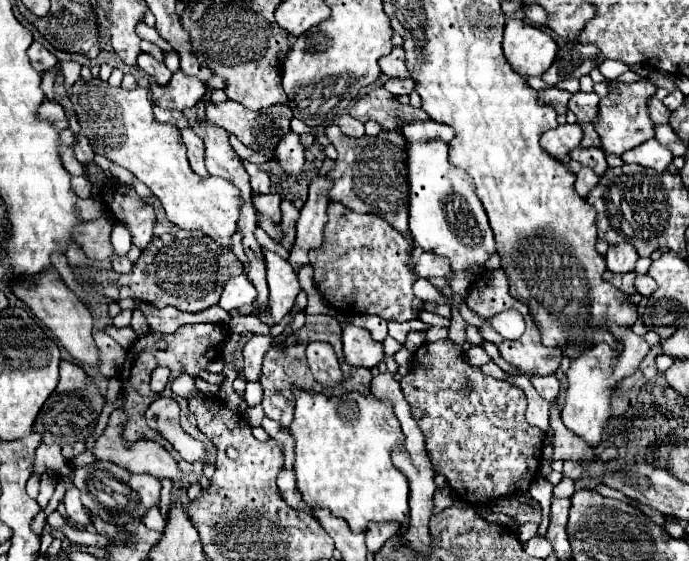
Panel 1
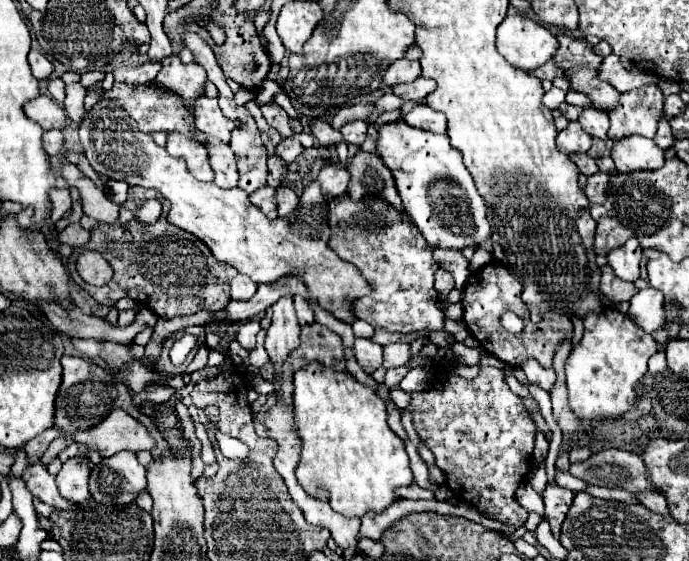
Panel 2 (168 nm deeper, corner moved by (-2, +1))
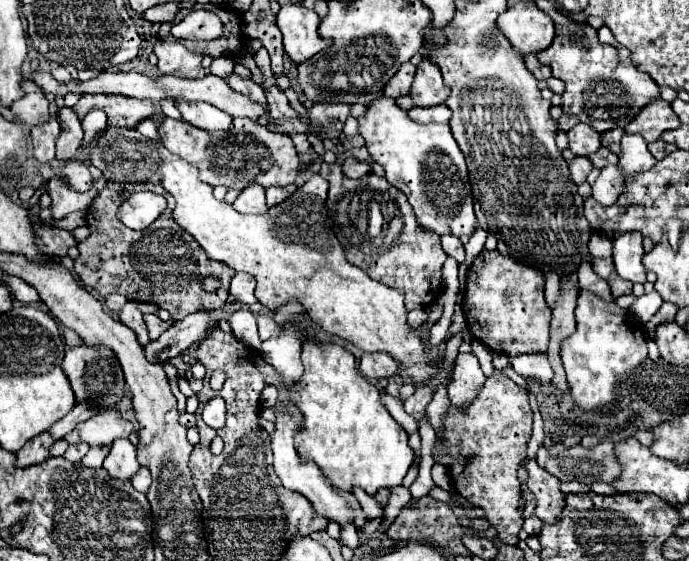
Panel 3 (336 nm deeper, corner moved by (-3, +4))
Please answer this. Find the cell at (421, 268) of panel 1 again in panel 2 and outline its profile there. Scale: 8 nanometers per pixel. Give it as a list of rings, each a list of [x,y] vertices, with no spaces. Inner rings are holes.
[[[435,249],[433,251],[433,257],[439,261],[439,265],[443,269],[447,269],[447,271],[453,273],[455,287],[457,289],[463,289],[463,285],[467,281],[467,275],[469,275],[467,259],[463,257],[463,253],[457,251],[457,249]]]

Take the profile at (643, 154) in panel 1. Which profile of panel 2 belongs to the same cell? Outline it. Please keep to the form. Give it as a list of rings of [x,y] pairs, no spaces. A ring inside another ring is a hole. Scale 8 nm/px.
[[[641,135],[623,137],[615,141],[611,159],[615,161],[617,173],[631,171],[655,171],[665,163],[665,151],[659,149],[653,139],[645,139]]]

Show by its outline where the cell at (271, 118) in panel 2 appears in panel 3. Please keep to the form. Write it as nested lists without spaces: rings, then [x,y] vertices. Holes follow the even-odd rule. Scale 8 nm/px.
[[[232,74],[232,76],[228,78],[228,84],[230,84],[232,90],[236,90],[236,92],[248,96],[250,100],[258,102],[260,106],[264,106],[266,112],[270,110],[270,108],[268,108],[268,100],[266,100],[266,92],[264,92],[264,88],[262,88],[260,84],[256,84],[254,80],[242,80],[242,78],[238,78],[236,74]]]

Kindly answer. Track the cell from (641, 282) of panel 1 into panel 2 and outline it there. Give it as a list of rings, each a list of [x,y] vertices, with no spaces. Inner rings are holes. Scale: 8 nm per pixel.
[[[645,287],[643,291],[639,291],[631,299],[629,317],[633,317],[633,321],[637,321],[637,325],[641,325],[641,329],[645,329],[647,333],[653,333],[659,327],[663,327],[665,325],[663,293],[653,287]]]

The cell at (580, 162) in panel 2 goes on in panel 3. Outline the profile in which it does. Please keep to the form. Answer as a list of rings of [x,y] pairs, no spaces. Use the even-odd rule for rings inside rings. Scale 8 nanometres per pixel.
[[[564,150],[564,158],[568,160],[568,166],[570,166],[572,180],[574,180],[576,184],[582,184],[582,182],[586,182],[586,176],[588,176],[588,172],[592,170],[592,162],[590,162],[586,156],[574,156],[574,154],[570,154],[568,150]]]

